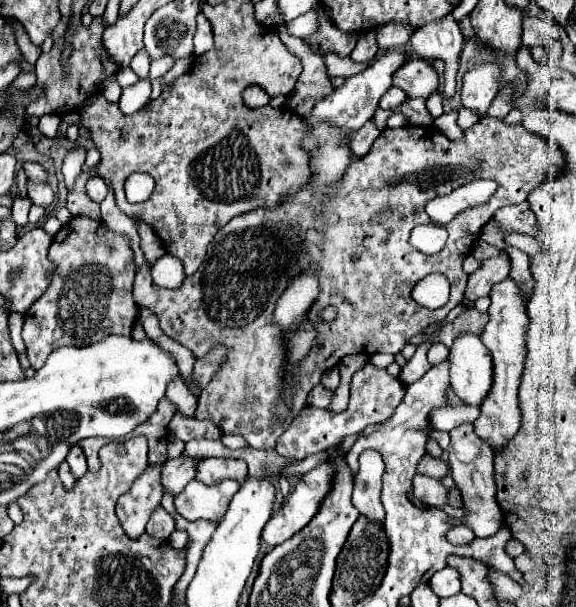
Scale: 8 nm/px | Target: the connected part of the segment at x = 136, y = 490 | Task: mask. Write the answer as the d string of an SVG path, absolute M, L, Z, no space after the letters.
M150 466L134 482L130 492L120 496L116 504L118 520L130 538L138 538L144 532L148 516L152 514L152 508L160 506L160 500L162 500L160 470L162 466Z

